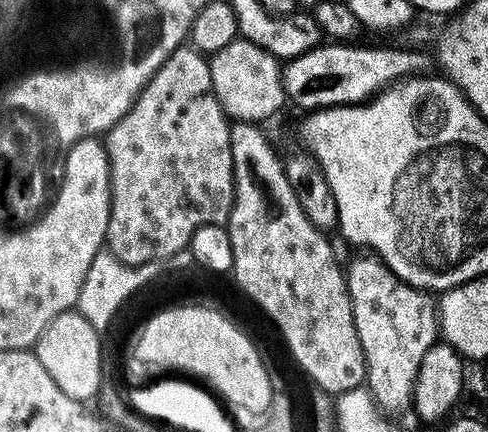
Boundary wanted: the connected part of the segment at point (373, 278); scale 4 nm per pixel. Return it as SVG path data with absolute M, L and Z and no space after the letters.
M352 257L345 267L353 324L365 356L365 390L384 415L408 413L417 368L421 368L425 352L429 352L441 334L439 307L428 291L401 280L383 263L382 258L366 257Z

